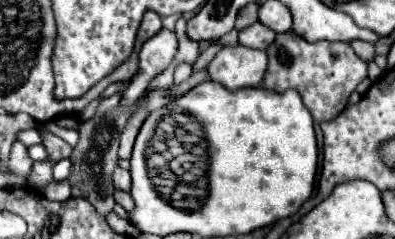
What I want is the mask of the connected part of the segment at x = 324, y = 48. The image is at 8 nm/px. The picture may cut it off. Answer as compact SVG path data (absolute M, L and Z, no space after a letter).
M281 32L277 34L277 40L273 40L273 44L267 48L267 56L269 56L269 66L263 76L263 88L273 92L285 92L289 88L297 90L317 124L335 120L337 114L341 114L341 110L345 110L345 106L349 104L351 92L367 78L367 62L359 60L347 42L327 42L327 40L307 42L305 38L293 32Z

